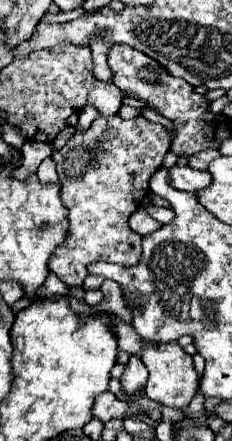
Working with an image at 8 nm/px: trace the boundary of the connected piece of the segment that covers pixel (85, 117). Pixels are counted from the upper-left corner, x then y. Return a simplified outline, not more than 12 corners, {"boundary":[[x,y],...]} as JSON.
{"boundary":[[85,105],[79,113],[77,131],[83,131],[99,117],[95,107]]}

